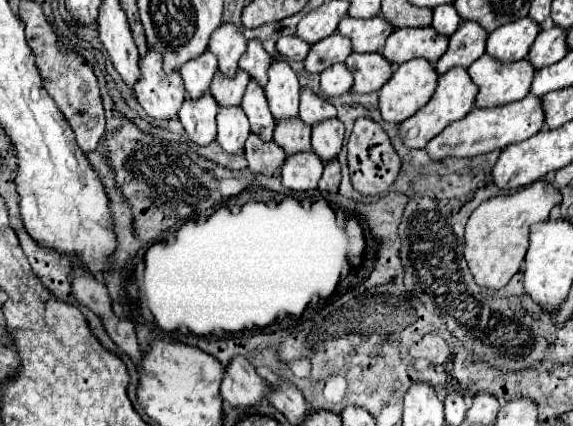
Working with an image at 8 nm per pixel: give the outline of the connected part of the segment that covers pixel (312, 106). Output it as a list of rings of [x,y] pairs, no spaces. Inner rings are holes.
[[[301,88],[299,118],[305,124],[313,126],[313,124],[317,124],[317,120],[329,120],[329,118],[335,118],[335,116],[337,116],[337,110],[327,98],[321,98],[311,88]]]

